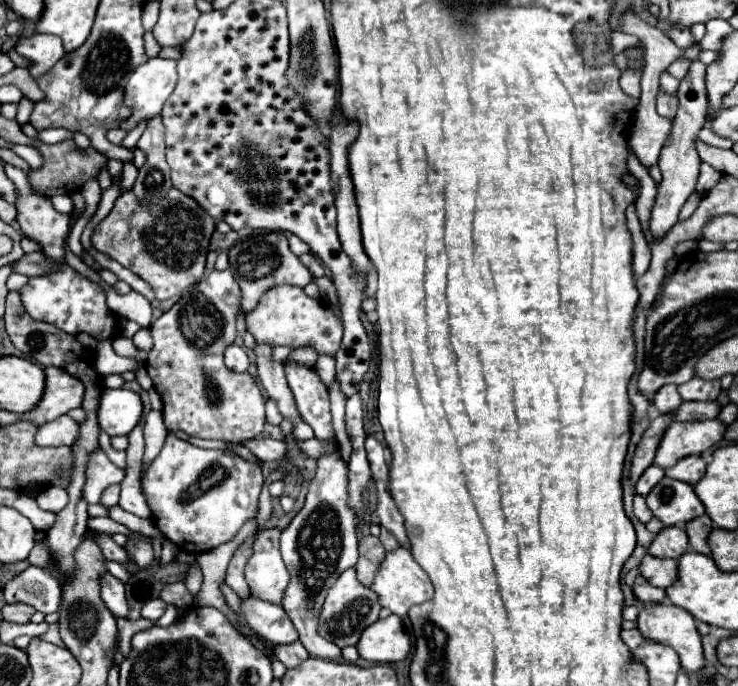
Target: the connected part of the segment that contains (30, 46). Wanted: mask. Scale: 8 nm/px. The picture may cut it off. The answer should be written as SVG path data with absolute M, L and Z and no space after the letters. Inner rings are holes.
M35 33L29 39L23 39L15 45L15 51L31 61L29 73L37 81L41 75L47 75L49 69L65 55L61 39L55 35Z

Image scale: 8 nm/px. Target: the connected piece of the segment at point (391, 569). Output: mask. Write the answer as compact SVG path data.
M399 545L399 549L387 551L385 559L381 561L381 565L377 569L377 575L375 575L375 581L373 581L371 589L379 595L381 607L391 609L391 613L395 613L399 617L405 617L407 611L413 605L429 601L433 597L433 583L431 583L431 579L425 575L421 565L413 559L411 551L405 549L403 545Z

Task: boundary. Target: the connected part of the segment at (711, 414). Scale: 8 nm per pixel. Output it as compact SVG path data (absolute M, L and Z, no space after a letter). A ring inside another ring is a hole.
M683 401L681 407L675 411L675 421L693 421L693 419L715 419L719 417L721 405L719 401Z

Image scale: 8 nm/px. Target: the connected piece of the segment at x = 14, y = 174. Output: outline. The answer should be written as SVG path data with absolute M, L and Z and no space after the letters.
M5 165L5 173L7 177L15 183L17 187L17 201L15 201L15 207L17 207L17 223L21 225L21 231L23 235L39 241L43 245L43 253L47 257L53 257L53 259L59 259L63 261L65 259L65 251L63 251L63 239L67 237L67 231L69 231L69 215L63 215L59 211L53 209L51 205L51 199L45 197L45 195L37 195L37 191L33 191L27 175L17 169L17 167L11 167L11 165Z

